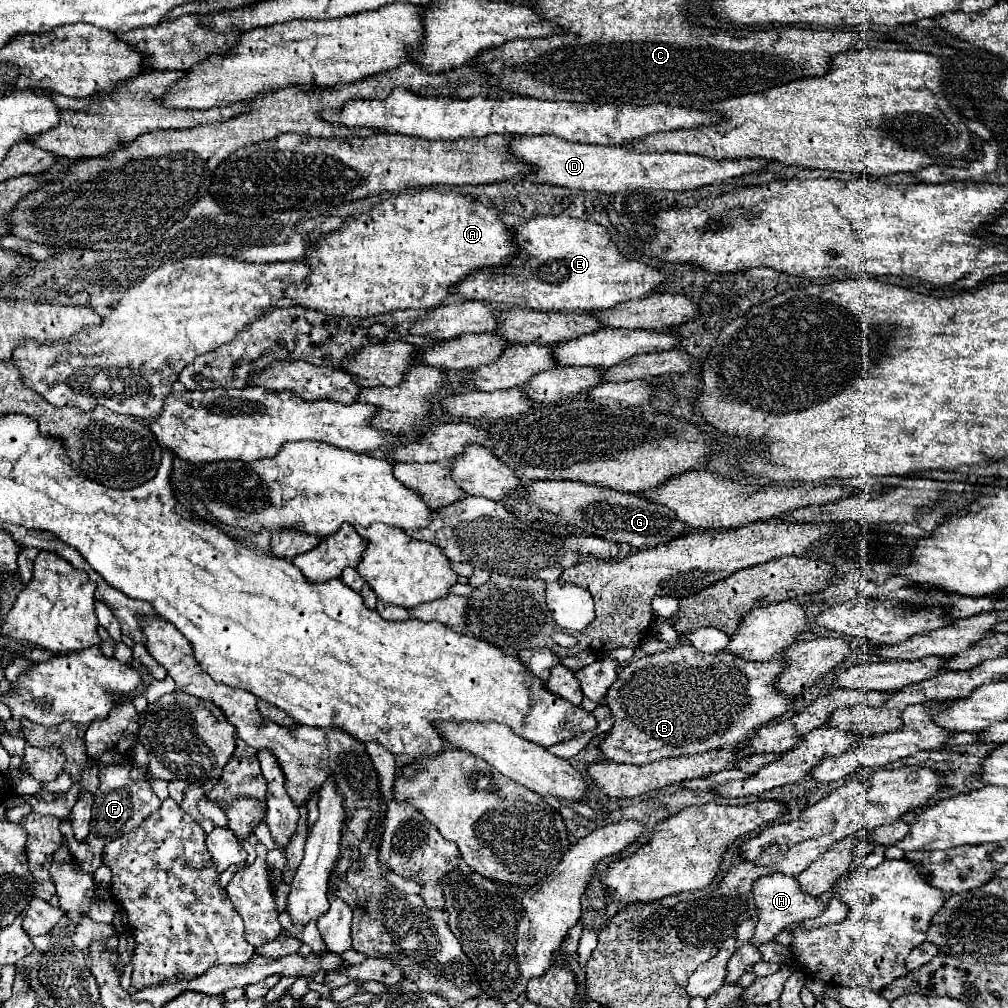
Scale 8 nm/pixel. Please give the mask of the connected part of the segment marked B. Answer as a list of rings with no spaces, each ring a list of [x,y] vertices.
[[[690,644],[674,646],[664,652],[632,660],[624,666],[606,694],[606,706],[610,708],[614,726],[606,738],[600,740],[598,750],[612,762],[650,764],[654,760],[670,756],[690,756],[722,746],[736,746],[748,740],[760,726],[782,716],[792,702],[776,688],[776,676],[784,670],[784,662],[746,662],[732,654],[702,654]]]

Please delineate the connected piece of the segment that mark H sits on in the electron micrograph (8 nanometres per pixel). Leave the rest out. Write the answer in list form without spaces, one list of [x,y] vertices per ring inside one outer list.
[[[768,874],[768,876],[758,878],[752,888],[752,896],[754,896],[756,908],[758,908],[758,924],[756,924],[756,932],[752,936],[754,946],[774,940],[774,936],[778,936],[784,930],[784,926],[788,926],[792,922],[802,922],[806,918],[814,918],[824,910],[824,904],[818,902],[818,898],[804,894],[800,890],[800,884],[796,882],[796,878],[786,876],[786,874]]]

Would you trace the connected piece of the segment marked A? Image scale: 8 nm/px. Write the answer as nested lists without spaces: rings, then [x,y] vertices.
[[[406,192],[372,206],[370,212],[348,216],[346,226],[320,236],[316,246],[306,250],[302,258],[302,262],[310,266],[308,276],[300,284],[290,284],[284,296],[292,300],[292,304],[332,316],[368,318],[406,308],[428,310],[446,300],[450,286],[460,282],[468,272],[504,264],[504,260],[510,260],[514,254],[516,244],[512,242],[512,232],[500,222],[500,212],[494,206],[484,206],[474,198],[452,192]]]

